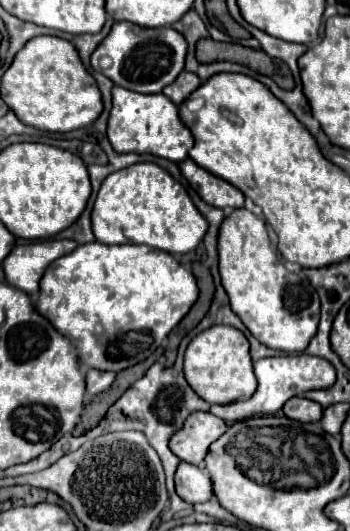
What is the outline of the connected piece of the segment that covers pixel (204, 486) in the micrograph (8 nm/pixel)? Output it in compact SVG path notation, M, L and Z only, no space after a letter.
M182 462L176 470L176 492L182 500L190 504L198 502L208 502L214 496L212 490L212 480L208 472L200 466Z

